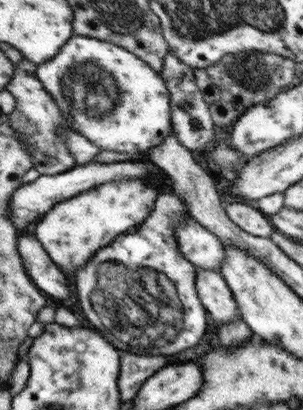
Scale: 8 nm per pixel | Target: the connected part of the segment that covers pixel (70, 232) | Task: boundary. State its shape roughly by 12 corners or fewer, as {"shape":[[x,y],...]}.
{"shape":[[117,180],[58,202],[36,239],[74,282],[141,224],[159,184]]}

